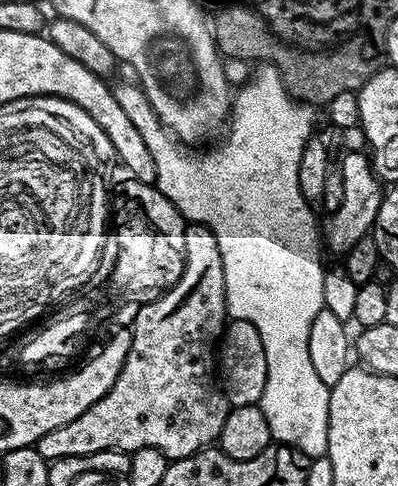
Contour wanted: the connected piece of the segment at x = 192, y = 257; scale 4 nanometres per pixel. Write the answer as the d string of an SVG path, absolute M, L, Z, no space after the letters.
M195 224L185 229L186 260L184 271L171 288L153 297L153 302L141 305L136 312L132 327L130 352L114 380L114 384L82 416L70 420L70 424L46 432L35 444L36 451L44 458L68 458L90 456L103 450L123 450L131 452L138 448L157 446L169 460L189 458L200 450L209 449L219 439L222 424L230 409L220 389L218 381L218 354L214 347L226 325L226 303L224 300L224 269L222 252L214 232Z

